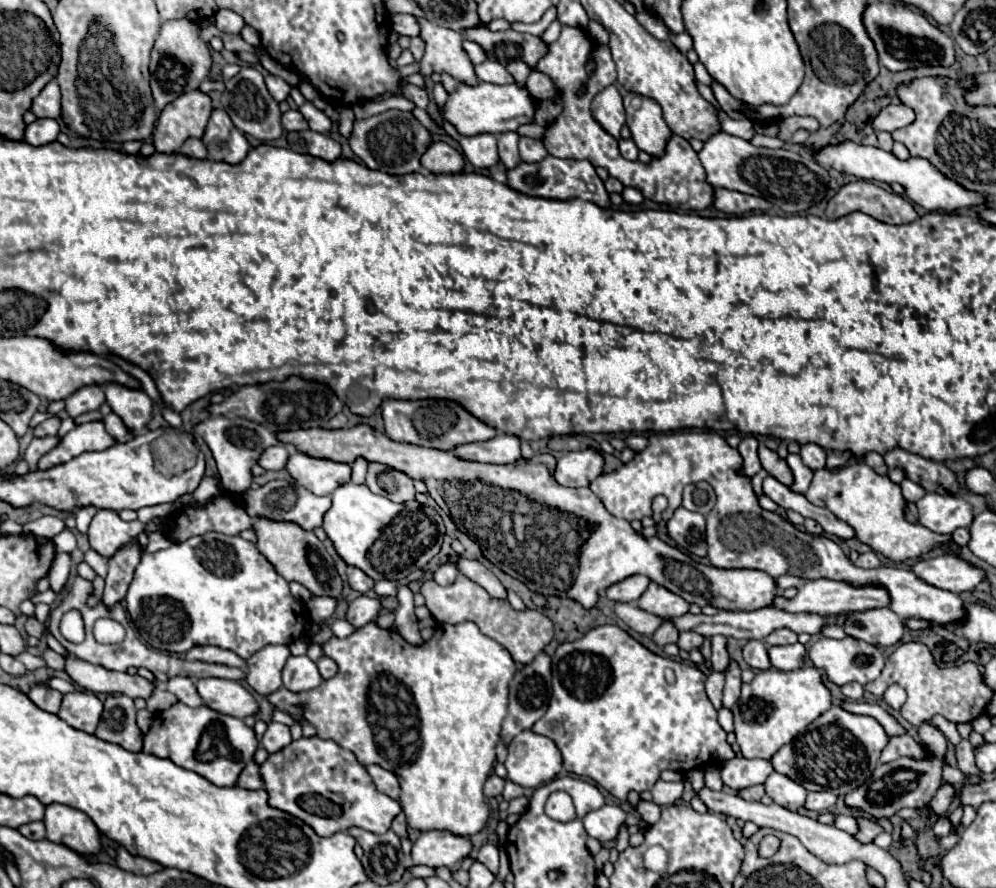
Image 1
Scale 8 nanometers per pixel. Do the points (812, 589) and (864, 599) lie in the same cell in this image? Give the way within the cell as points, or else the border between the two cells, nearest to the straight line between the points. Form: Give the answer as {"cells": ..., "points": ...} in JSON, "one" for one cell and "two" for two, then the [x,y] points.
{"cells":"one","points":[[854,601]]}

